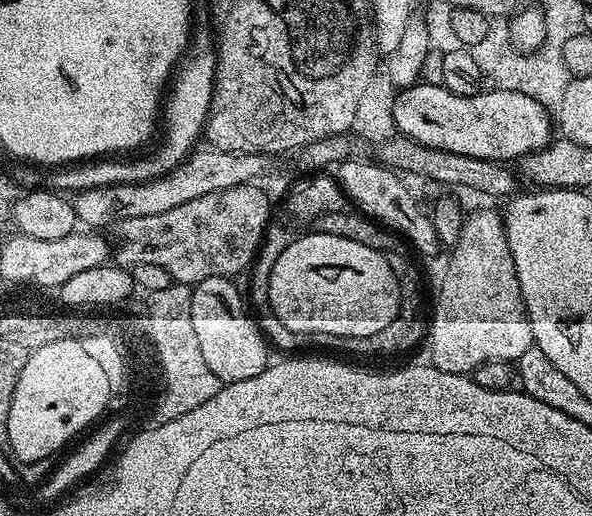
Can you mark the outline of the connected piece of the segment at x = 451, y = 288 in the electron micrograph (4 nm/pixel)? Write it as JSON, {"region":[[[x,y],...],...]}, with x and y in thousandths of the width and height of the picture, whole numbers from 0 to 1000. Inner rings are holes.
{"region":[[[792,411],[785,422],[785,436],[779,448],[779,459],[772,463],[770,473],[764,475],[758,496],[758,521],[752,527],[752,537],[745,543],[745,560],[738,566],[738,591],[730,591],[728,618],[721,628],[721,669],[725,667],[725,690],[731,711],[748,717],[750,721],[777,721],[780,725],[797,725],[804,713],[816,709],[816,702],[843,702],[845,698],[856,698],[870,702],[890,680],[902,672],[900,649],[897,647],[897,632],[894,630],[894,616],[887,609],[887,587],[880,576],[877,562],[877,539],[870,531],[870,508],[863,500],[863,484],[856,469],[856,453],[853,452],[853,428],[848,413],[840,411]]]}

